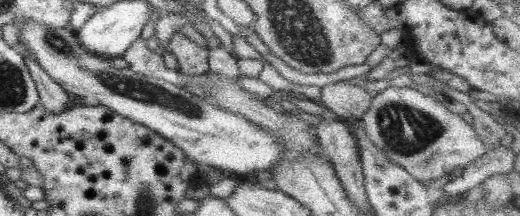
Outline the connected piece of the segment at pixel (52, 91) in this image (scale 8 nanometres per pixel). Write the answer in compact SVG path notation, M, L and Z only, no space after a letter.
M19 44L16 51L24 58L28 71L35 81L39 100L39 105L53 114L60 113L67 109L69 102L69 92L63 90L34 59L34 56L27 50L25 45Z

